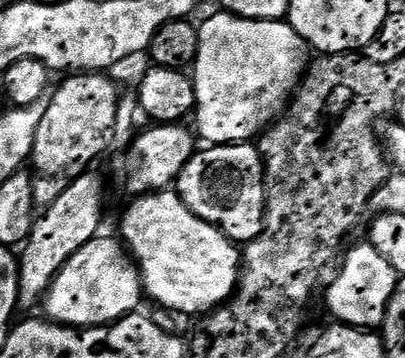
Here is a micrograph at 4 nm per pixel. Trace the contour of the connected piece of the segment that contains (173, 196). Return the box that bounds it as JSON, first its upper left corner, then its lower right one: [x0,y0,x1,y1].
[120,191,241,315]

